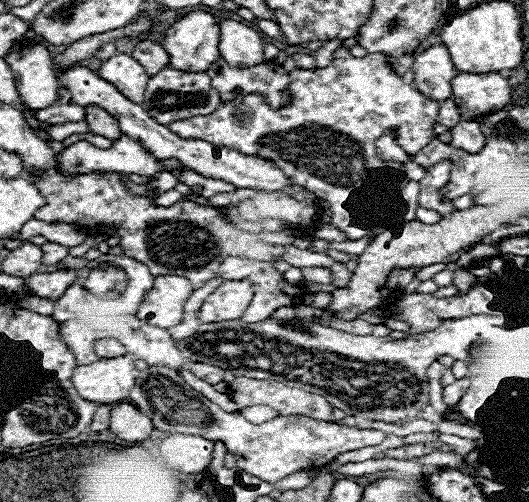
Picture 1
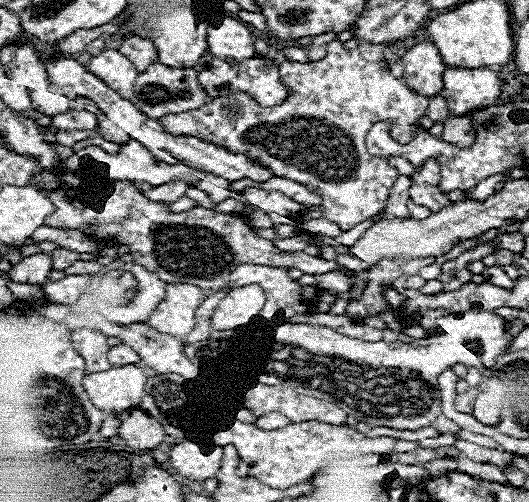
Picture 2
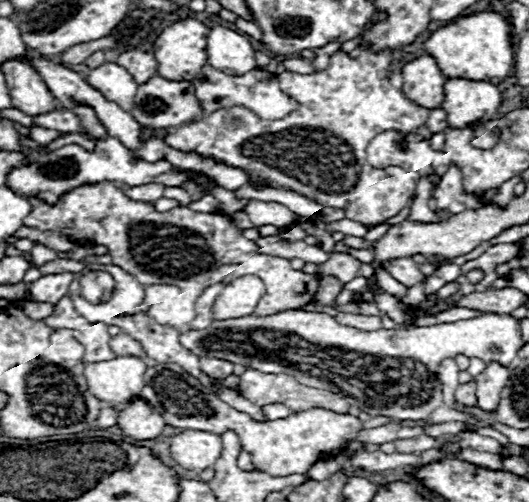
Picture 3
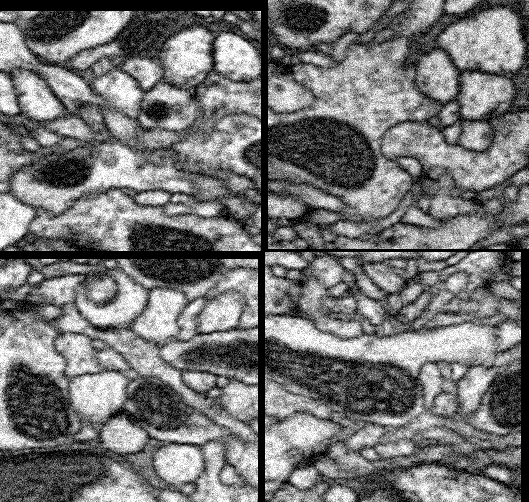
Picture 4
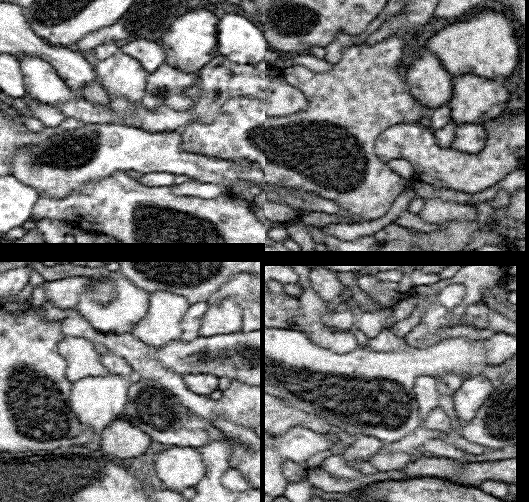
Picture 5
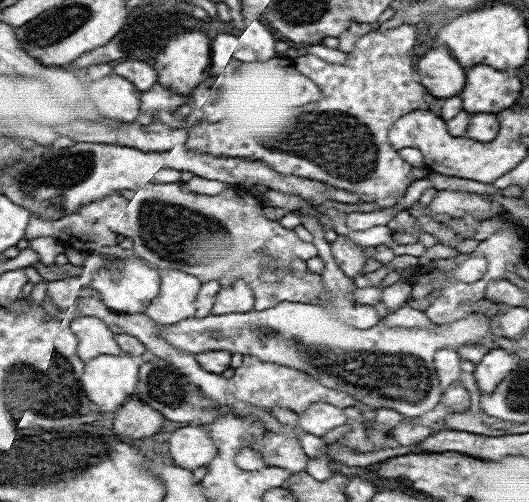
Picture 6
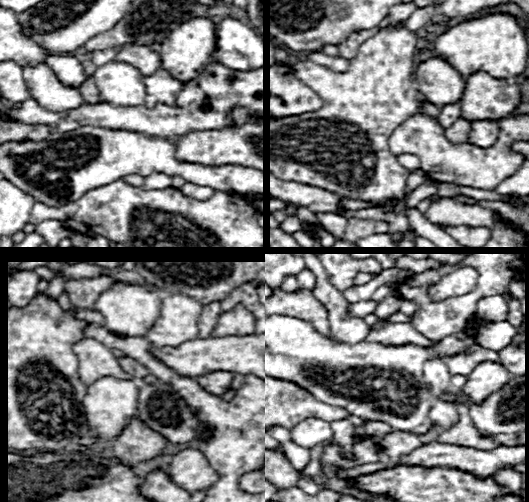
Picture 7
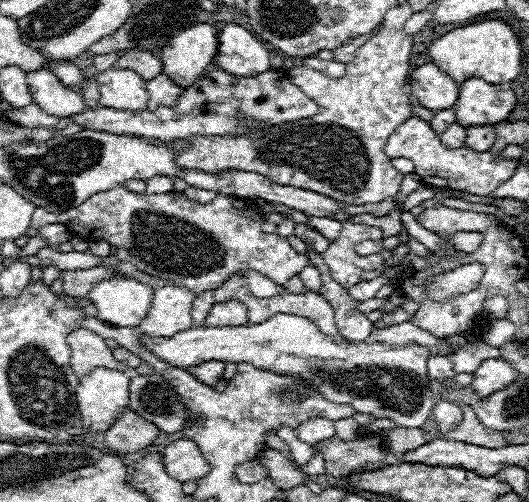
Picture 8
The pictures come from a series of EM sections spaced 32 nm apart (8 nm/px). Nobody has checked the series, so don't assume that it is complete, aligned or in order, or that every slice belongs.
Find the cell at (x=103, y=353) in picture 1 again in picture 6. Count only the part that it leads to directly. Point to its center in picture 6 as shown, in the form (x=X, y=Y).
(x=132, y=346)

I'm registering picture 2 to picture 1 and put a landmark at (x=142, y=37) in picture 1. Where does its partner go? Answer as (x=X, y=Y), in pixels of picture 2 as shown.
(x=131, y=31)

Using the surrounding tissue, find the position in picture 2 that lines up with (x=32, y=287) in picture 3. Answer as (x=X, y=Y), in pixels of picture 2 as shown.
(x=54, y=288)

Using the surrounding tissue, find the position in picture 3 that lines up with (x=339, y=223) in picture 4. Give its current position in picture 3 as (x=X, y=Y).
(x=347, y=221)

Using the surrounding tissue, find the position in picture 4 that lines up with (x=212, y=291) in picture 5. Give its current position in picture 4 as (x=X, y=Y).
(x=210, y=288)

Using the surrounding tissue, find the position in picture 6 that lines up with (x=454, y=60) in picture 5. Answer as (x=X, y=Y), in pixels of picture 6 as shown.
(x=466, y=49)

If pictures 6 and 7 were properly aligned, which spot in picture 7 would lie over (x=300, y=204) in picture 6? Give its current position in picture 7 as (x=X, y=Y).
(x=298, y=210)

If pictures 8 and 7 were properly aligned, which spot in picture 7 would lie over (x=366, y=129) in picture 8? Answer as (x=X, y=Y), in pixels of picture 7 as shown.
(x=371, y=124)

